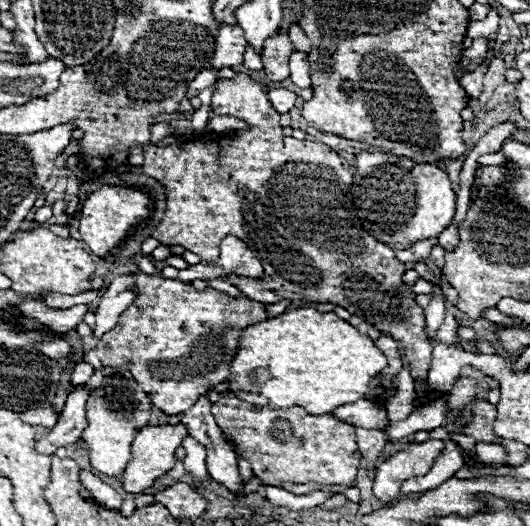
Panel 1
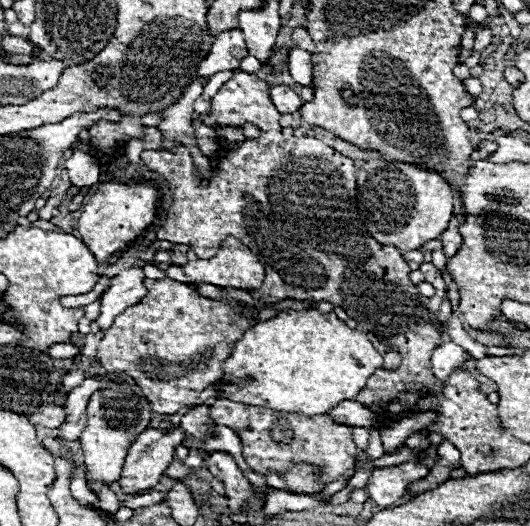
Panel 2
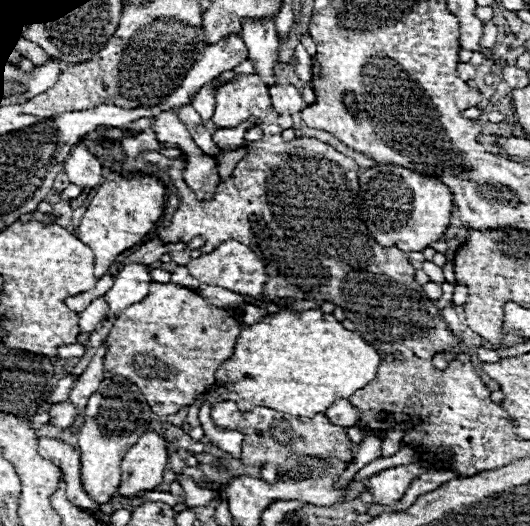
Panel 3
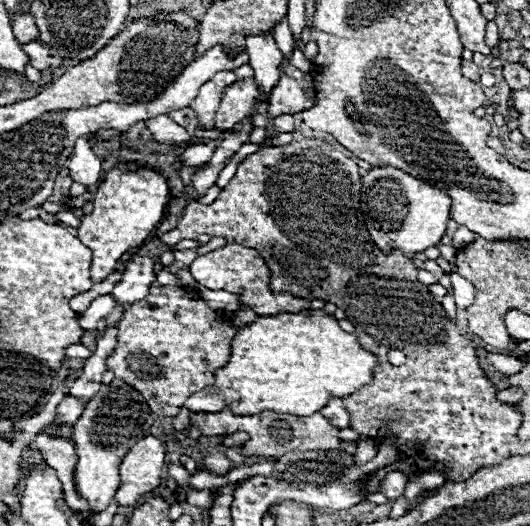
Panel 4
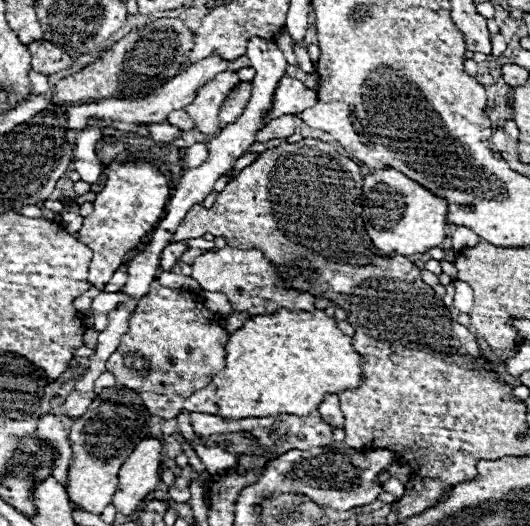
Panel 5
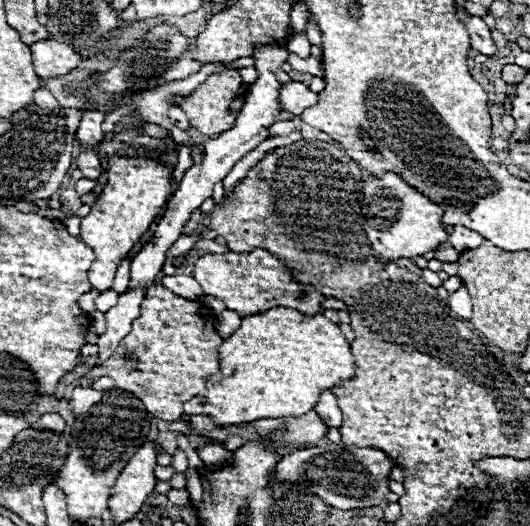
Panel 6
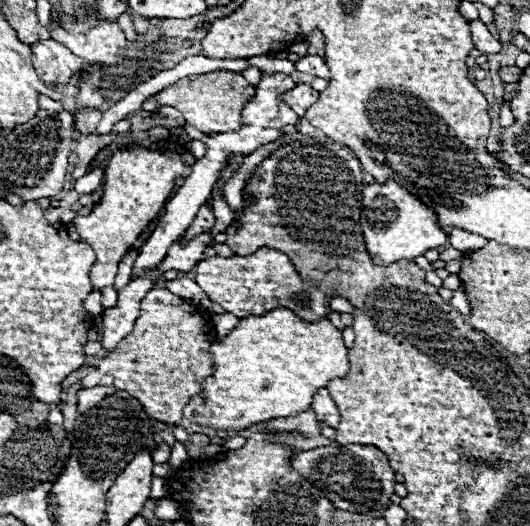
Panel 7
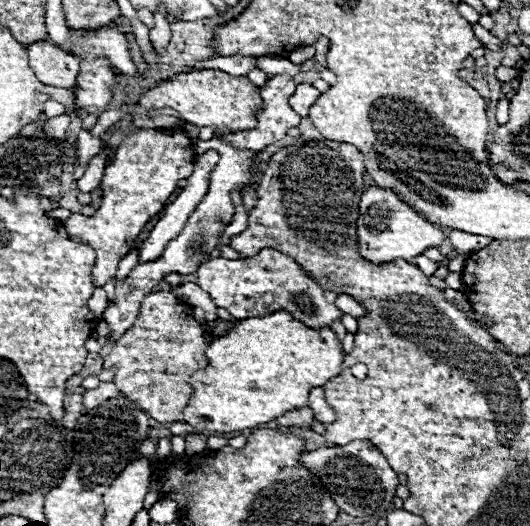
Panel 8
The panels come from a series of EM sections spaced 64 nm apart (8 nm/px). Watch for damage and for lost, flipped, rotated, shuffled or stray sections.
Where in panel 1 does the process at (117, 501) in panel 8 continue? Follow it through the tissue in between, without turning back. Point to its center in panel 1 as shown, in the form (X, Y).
(154, 449)

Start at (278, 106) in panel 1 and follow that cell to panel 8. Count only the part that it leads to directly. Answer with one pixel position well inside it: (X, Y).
(305, 97)

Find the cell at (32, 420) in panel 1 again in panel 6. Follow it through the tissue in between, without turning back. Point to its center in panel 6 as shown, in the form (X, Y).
(83, 398)

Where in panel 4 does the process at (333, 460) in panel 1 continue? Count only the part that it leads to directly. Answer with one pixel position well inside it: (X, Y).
(271, 435)

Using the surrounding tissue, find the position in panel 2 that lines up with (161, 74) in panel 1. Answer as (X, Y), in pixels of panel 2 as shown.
(161, 74)

